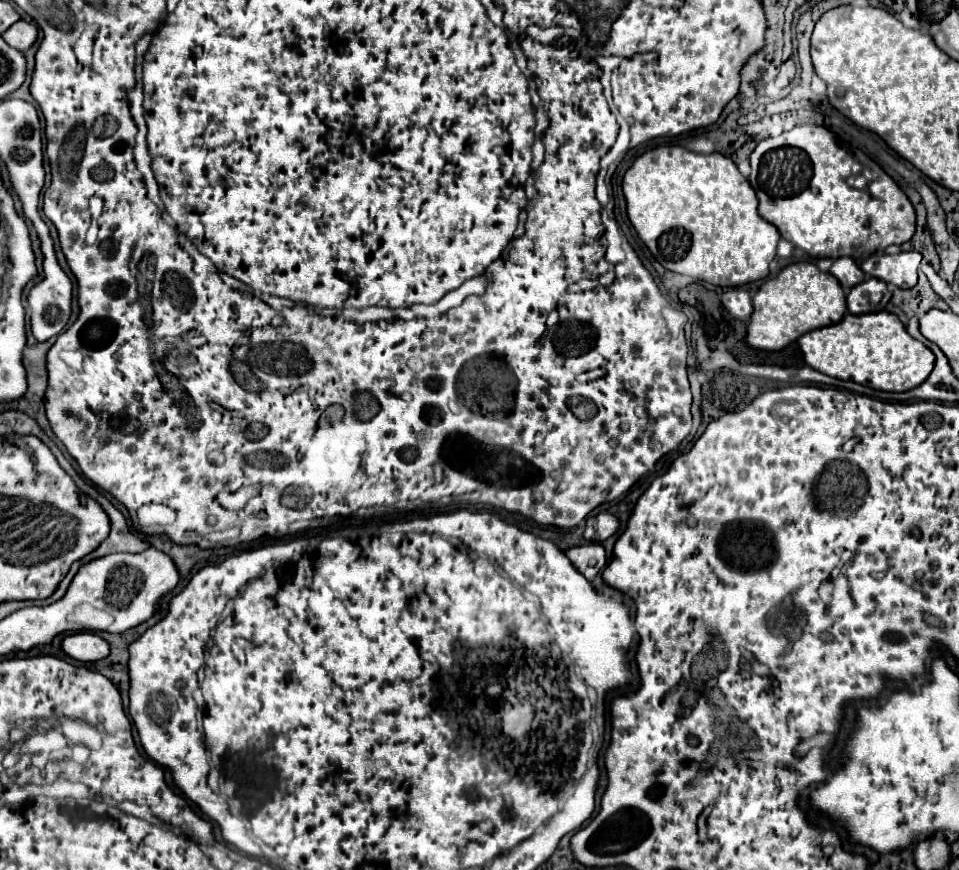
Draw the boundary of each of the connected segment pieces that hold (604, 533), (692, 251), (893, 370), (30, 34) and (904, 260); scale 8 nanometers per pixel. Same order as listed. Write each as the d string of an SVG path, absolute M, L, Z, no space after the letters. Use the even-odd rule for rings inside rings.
M598 513L596 517L590 517L586 521L584 539L592 541L592 543L600 543L600 541L608 539L610 535L614 535L616 531L618 531L618 519L610 513Z
M680 145L656 147L640 155L626 171L622 191L630 223L654 259L666 269L718 287L738 287L768 277L770 263L776 257L780 233L758 215L758 199L754 189L748 179L742 177L732 159L720 153L694 153Z
M888 311L868 315L846 313L840 323L802 335L798 345L812 369L880 391L914 389L926 381L934 367L934 353L924 343L910 337L900 319Z
M24 19L16 21L12 27L8 27L8 29L2 33L2 39L4 39L10 47L14 47L14 49L18 49L18 51L22 51L22 53L36 41L36 37L38 37L38 29L36 29L32 23L24 21Z
M916 251L896 255L872 255L862 263L862 271L900 289L910 289L918 281L918 265L922 255Z

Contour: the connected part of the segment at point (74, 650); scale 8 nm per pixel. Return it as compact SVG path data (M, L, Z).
M72 633L62 641L62 649L78 659L78 661L100 661L104 657L108 657L110 647L106 643L106 639L102 639L96 633Z

